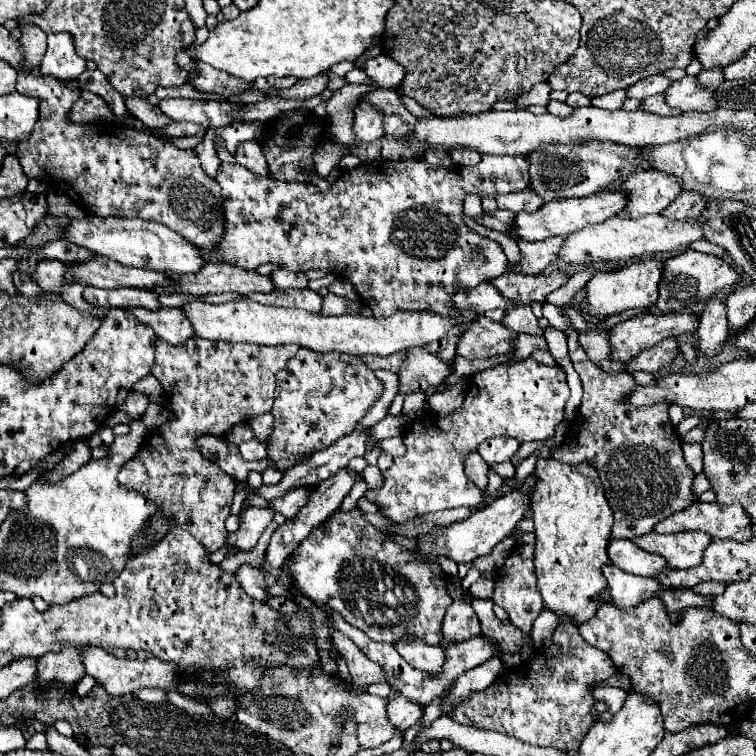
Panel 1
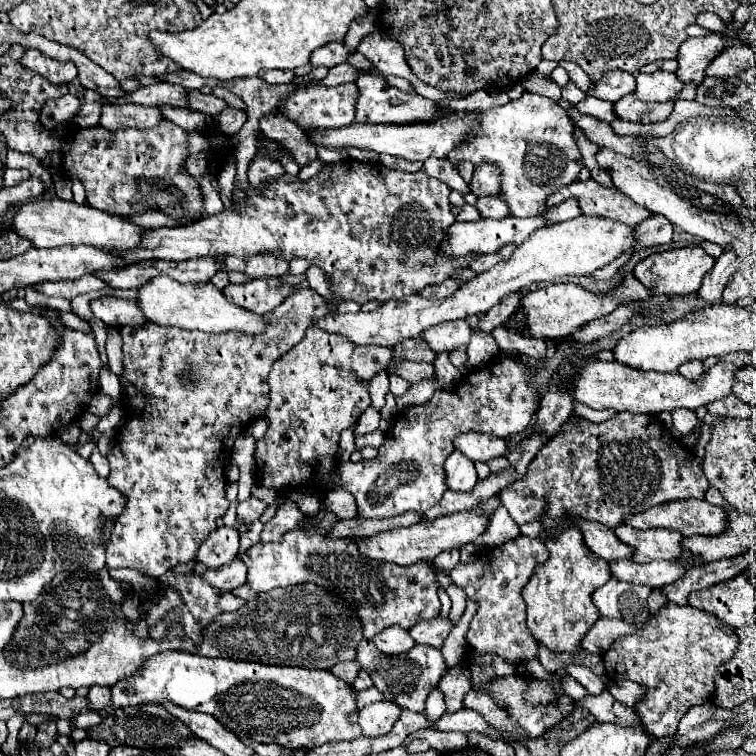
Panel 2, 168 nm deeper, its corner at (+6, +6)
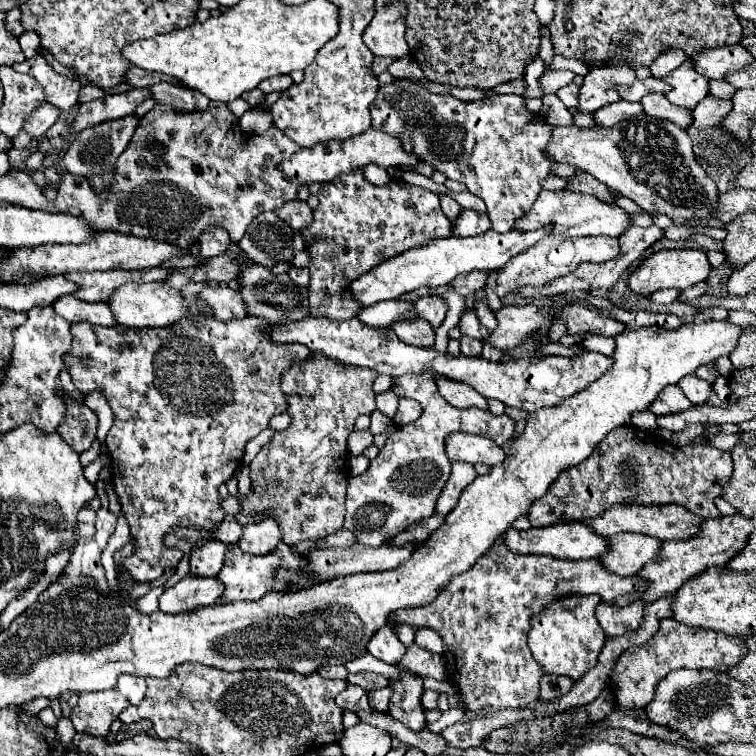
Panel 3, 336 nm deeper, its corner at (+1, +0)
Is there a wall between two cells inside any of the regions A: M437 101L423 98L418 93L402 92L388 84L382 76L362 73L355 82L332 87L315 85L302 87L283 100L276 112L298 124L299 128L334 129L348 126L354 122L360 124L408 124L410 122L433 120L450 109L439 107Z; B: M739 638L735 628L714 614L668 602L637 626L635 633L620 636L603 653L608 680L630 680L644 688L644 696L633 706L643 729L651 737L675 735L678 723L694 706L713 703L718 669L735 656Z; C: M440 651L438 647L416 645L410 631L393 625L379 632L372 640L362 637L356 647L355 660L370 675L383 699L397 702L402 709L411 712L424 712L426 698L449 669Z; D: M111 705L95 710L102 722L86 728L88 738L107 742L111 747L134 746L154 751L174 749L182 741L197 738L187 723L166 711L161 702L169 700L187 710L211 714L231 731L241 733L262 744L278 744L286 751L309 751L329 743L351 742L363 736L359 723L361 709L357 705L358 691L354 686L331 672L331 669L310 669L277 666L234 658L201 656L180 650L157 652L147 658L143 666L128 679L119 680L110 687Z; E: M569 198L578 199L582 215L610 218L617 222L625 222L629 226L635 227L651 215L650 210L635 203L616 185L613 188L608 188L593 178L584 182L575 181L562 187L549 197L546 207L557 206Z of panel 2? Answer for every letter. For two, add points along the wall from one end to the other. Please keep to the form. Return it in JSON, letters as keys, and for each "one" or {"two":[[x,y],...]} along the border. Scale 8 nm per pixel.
{"A":{"two":[[355,82],[354,85],[357,89],[357,97],[354,102],[355,121]]},"B":"one","C":{"two":[[372,640],[382,651],[395,654],[403,653],[411,649],[415,644]]},"D":{"two":[[160,703],[142,702],[121,707],[111,705]]},"E":"one"}

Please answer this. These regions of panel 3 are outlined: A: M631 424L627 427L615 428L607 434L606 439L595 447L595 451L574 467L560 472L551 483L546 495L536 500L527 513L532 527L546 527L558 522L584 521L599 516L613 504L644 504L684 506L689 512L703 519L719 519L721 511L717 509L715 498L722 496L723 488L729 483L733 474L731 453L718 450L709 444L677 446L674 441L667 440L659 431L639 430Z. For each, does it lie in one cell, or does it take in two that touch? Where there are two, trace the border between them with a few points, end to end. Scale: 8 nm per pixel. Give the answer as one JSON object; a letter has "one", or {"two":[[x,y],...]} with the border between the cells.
{"A":"one"}

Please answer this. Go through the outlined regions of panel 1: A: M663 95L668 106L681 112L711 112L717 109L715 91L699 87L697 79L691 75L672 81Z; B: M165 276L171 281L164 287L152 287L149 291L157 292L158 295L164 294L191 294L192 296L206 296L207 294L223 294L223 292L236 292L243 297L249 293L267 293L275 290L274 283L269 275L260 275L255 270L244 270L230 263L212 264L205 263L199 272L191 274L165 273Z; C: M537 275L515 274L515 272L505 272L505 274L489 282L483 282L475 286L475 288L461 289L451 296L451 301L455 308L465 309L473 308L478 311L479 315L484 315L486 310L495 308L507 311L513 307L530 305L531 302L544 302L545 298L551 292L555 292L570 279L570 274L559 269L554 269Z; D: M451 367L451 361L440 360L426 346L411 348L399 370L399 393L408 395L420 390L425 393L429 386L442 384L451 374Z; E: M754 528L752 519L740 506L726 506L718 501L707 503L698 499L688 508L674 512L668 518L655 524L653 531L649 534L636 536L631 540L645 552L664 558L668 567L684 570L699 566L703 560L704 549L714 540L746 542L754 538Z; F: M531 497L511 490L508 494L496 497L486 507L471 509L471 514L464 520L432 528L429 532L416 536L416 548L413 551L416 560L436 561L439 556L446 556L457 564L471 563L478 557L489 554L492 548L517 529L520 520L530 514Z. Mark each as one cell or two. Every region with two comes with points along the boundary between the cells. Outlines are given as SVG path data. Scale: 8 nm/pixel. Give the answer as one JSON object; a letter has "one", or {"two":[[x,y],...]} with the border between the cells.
{"A":"one","B":"one","C":{"two":[[490,281],[502,295],[514,305]]},"D":"one","E":{"two":[[652,531],[659,533],[674,533],[682,530],[703,531],[713,540]]},"F":"one"}

